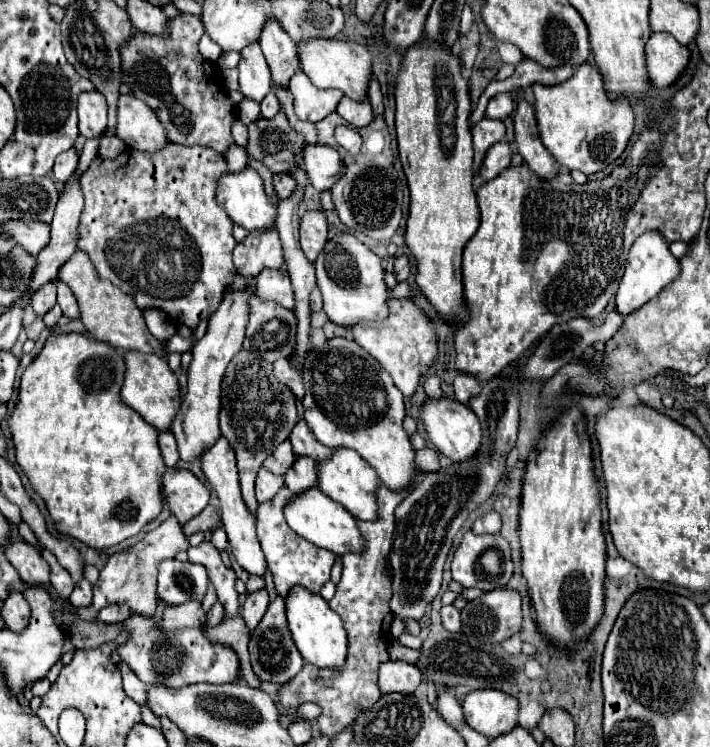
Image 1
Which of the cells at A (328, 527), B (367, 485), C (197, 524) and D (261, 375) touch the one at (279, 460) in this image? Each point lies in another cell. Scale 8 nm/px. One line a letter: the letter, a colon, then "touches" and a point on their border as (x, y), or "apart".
A: apart
B: apart
C: apart
D: touches (273, 451)

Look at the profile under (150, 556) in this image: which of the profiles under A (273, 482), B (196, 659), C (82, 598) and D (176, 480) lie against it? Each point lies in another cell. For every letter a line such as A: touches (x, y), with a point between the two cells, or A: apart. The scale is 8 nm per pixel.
A: apart
B: touches (155, 611)
C: touches (84, 606)
D: touches (175, 518)

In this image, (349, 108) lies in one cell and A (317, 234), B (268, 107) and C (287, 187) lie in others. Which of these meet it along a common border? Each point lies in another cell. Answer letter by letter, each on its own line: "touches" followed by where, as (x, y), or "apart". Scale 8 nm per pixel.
A: apart
B: apart
C: apart

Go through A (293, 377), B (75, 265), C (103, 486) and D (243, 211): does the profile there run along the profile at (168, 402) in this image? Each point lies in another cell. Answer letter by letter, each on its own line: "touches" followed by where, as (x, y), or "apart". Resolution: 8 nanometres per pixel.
A: apart
B: touches (143, 352)
C: touches (130, 406)
D: apart

